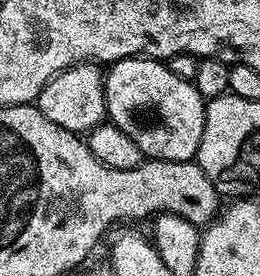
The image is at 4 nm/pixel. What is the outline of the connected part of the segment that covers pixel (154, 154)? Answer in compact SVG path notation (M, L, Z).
M152 59L148 64L124 64L118 60L109 65L104 76L104 99L109 123L116 125L136 146L143 157L151 160L188 160L198 155L200 138L204 132L206 108L204 97L189 79L181 80L165 63Z

